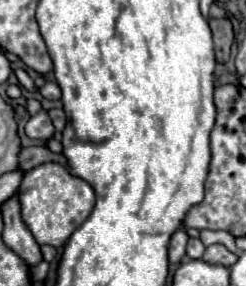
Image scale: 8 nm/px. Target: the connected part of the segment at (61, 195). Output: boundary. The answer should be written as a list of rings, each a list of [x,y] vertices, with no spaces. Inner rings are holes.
[[[43,163],[23,175],[21,187],[19,187],[19,201],[21,201],[21,213],[23,221],[33,233],[35,241],[39,245],[53,245],[63,247],[65,241],[71,237],[71,233],[83,225],[83,221],[89,217],[95,205],[95,193],[93,189],[79,177],[73,177],[67,167],[59,163]]]

